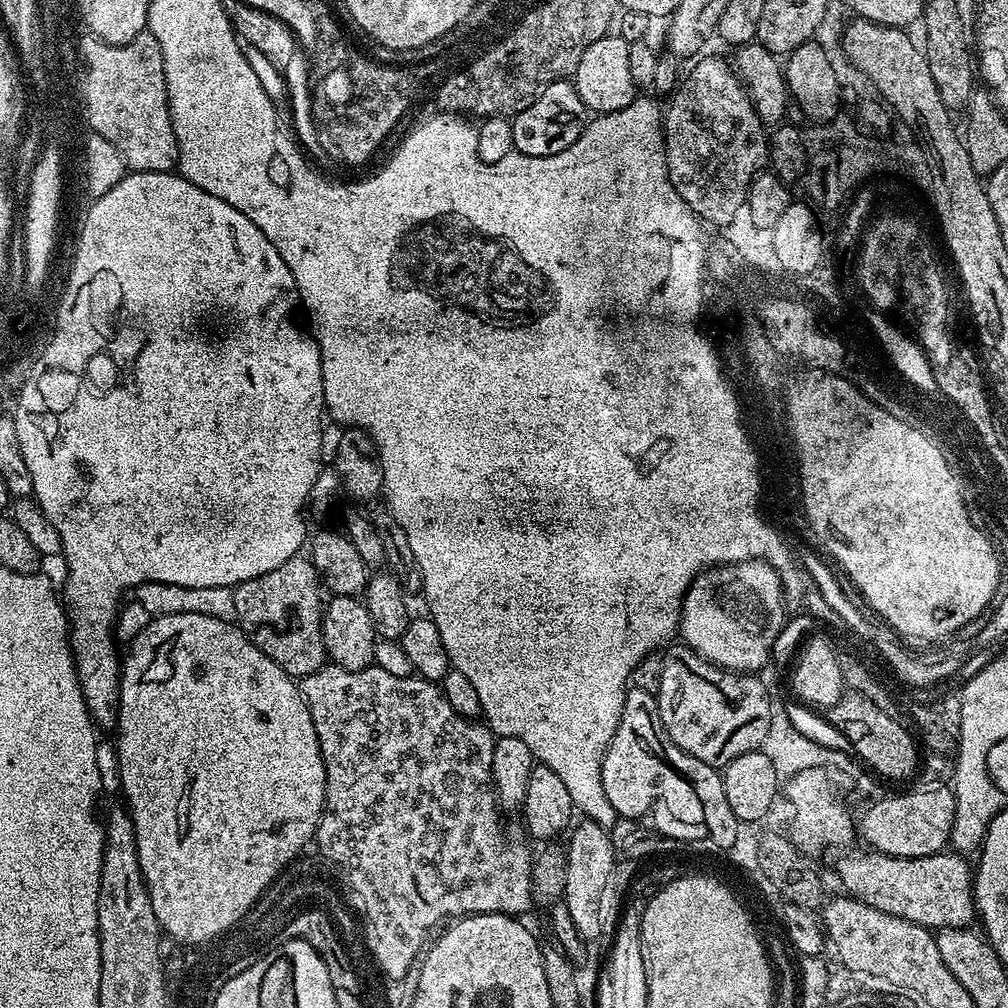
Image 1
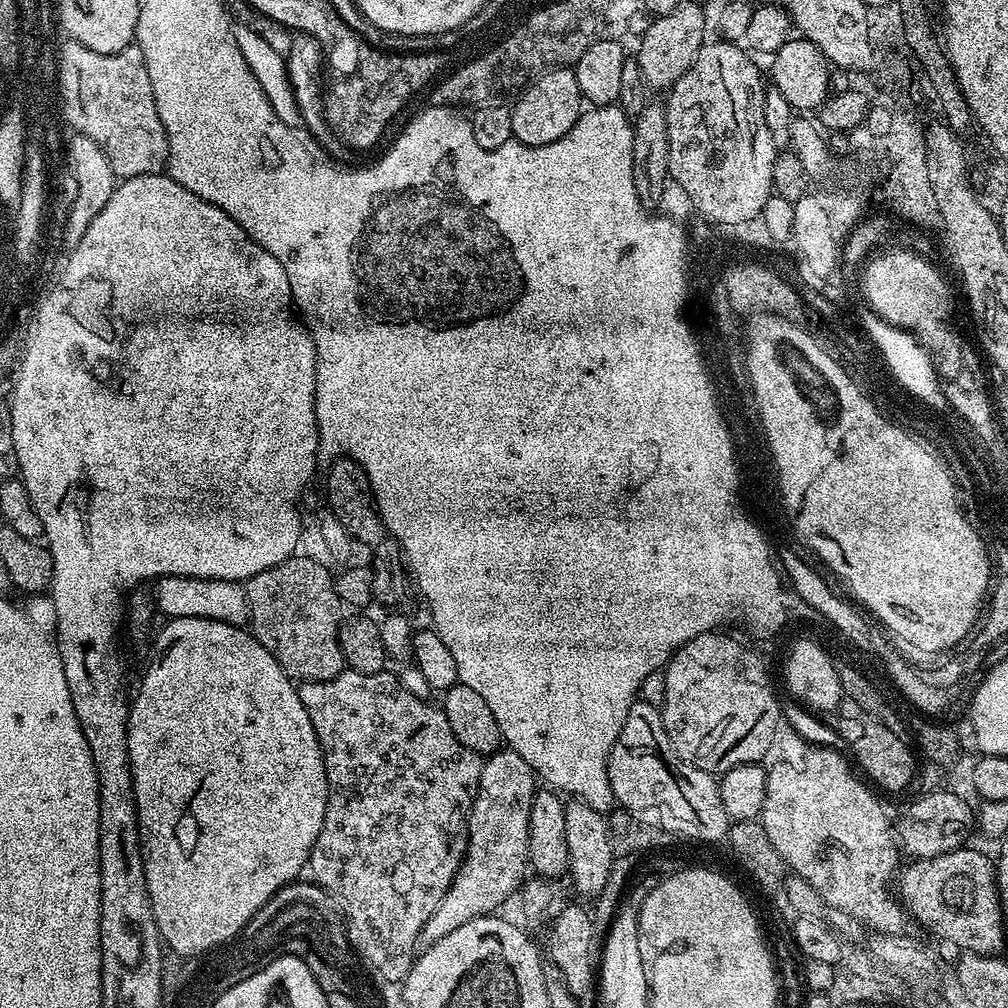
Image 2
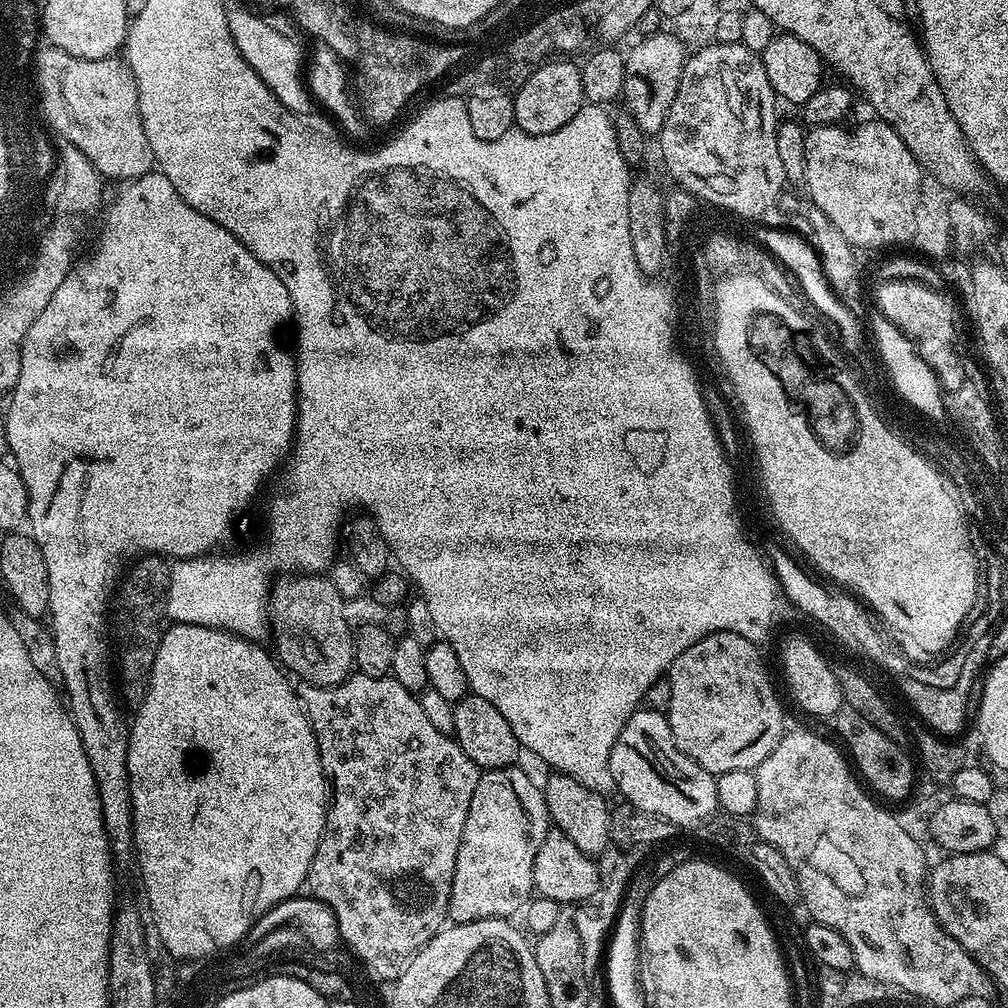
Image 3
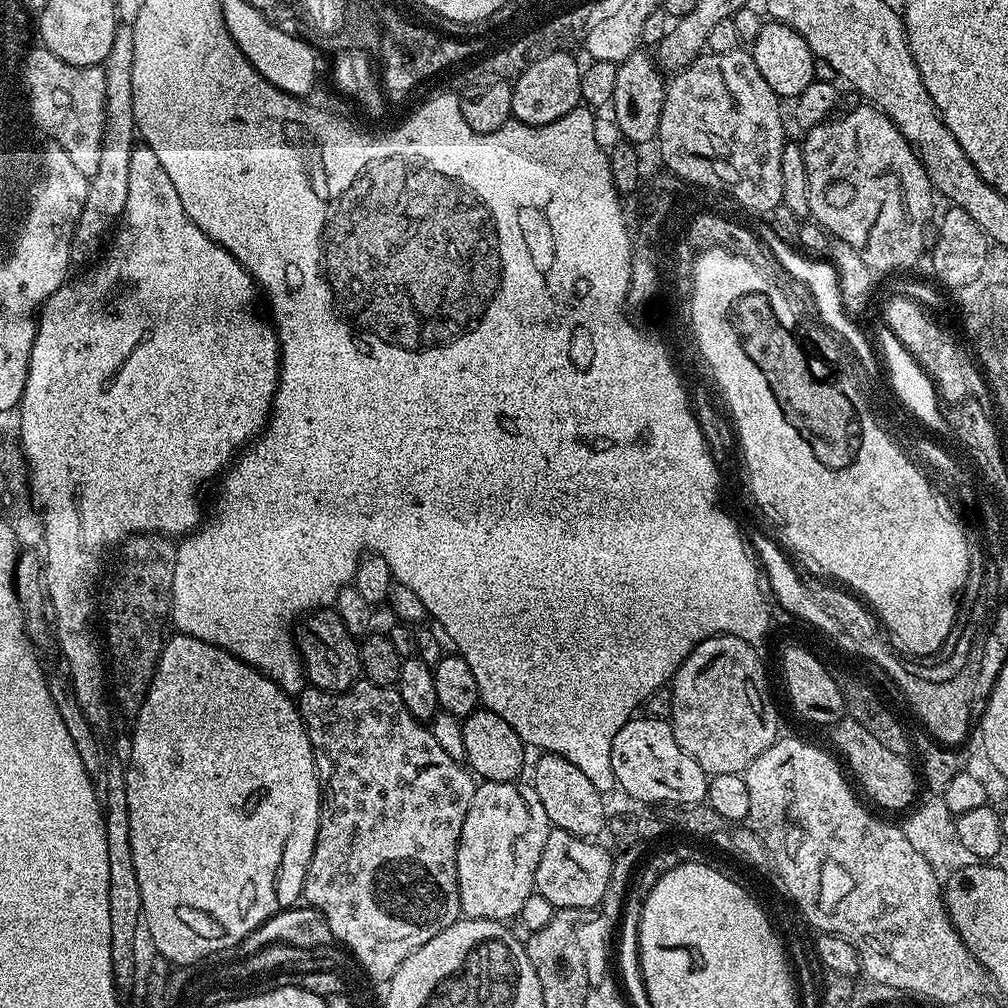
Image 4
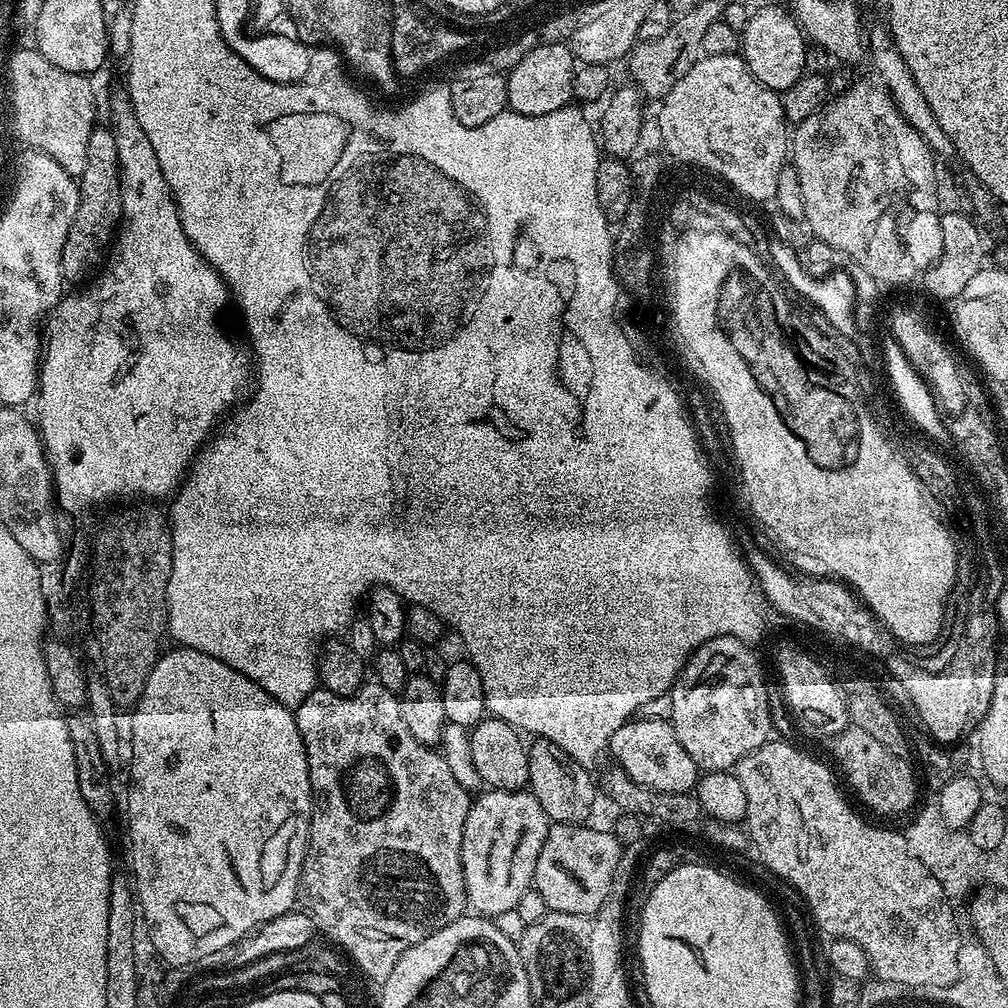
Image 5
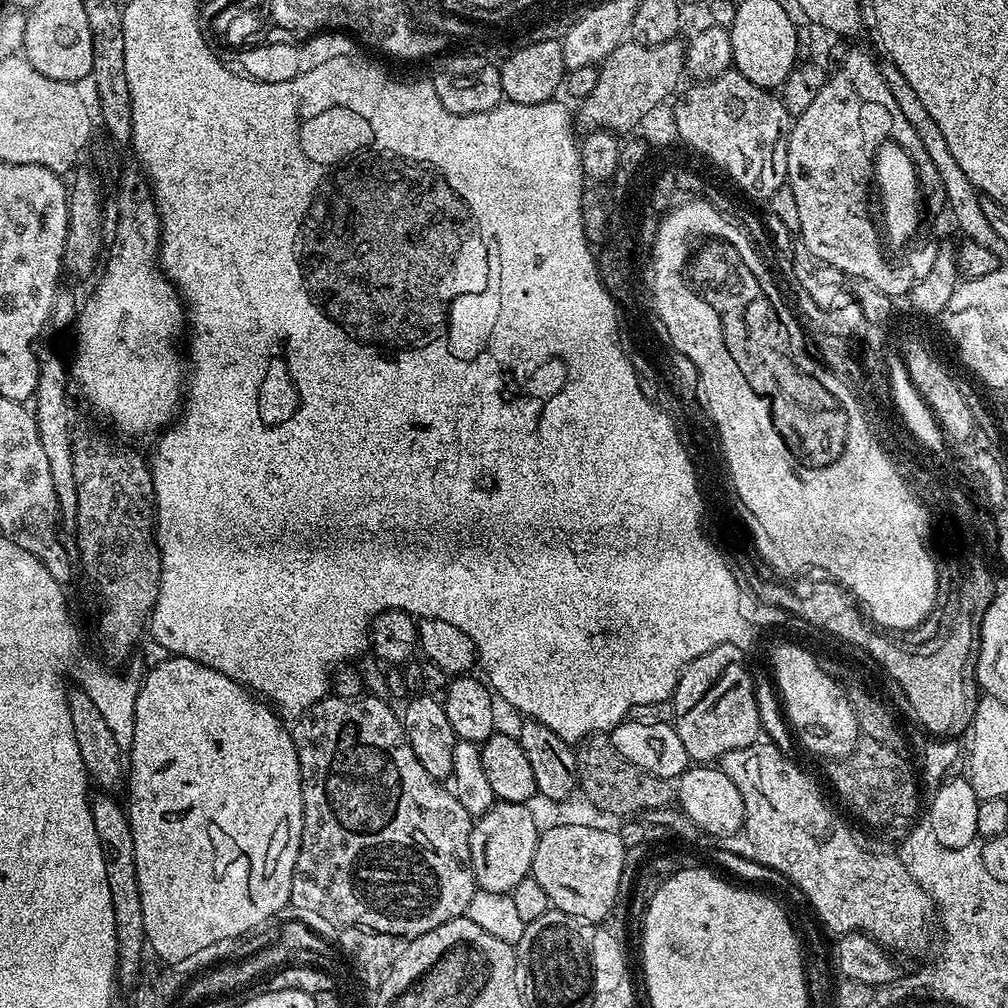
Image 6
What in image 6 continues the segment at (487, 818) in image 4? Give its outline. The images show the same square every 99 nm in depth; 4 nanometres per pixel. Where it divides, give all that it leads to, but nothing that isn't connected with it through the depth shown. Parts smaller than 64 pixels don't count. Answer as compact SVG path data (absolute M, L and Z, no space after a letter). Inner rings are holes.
M493 804L489 812L479 816L472 826L470 854L477 885L485 892L511 893L512 888L531 873L537 835L530 810L525 805Z

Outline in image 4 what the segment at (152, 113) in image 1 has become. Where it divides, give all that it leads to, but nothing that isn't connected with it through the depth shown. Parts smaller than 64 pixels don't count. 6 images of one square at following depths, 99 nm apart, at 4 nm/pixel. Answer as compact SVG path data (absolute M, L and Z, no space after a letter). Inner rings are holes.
M33 52L27 63L27 80L39 125L43 125L49 138L70 156L70 162L91 178L94 170L98 170L100 143L104 137L104 73L79 72L79 69L66 68L59 60L53 60L47 52Z

